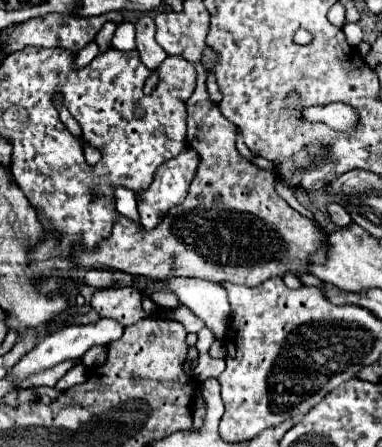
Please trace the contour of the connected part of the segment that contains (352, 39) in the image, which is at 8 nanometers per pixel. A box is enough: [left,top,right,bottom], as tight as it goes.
[343,22,363,46]

